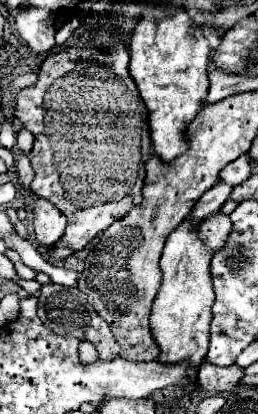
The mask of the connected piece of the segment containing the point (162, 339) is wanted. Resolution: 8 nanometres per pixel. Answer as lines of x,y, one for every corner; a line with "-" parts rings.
190,218
174,228
164,244
160,258
160,268
164,272
162,288
156,294
150,314
150,328
160,346
160,362
190,362
192,366
200,366
208,352
208,332
212,322
210,308
214,302
210,280
212,254
214,252
200,240
198,228
190,228

